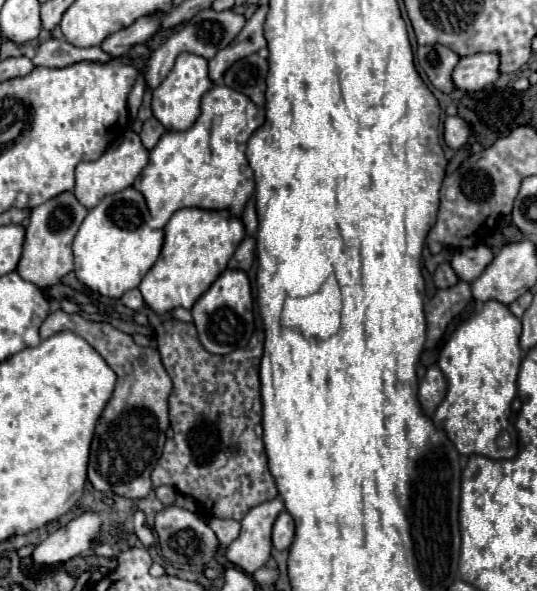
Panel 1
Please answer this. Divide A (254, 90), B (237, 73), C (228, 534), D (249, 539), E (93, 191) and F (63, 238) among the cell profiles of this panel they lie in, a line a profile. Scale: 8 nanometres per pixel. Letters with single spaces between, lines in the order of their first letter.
A B
C
D
E
F

